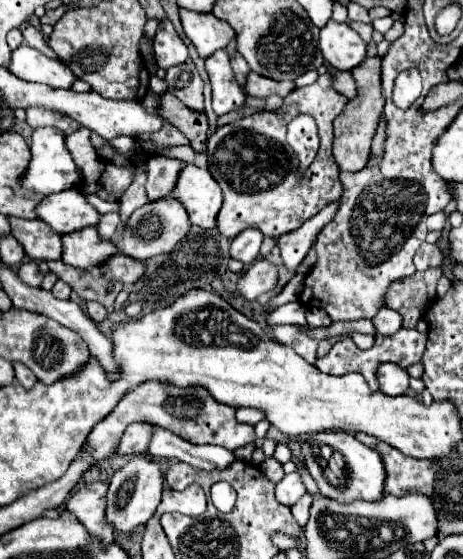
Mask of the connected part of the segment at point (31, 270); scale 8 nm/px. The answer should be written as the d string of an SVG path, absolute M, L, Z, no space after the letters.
M27 260L27 262L23 262L21 266L19 266L19 278L25 282L25 284L29 284L29 286L41 286L43 284L43 278L45 278L45 274L39 270L39 266L33 262L33 260Z

